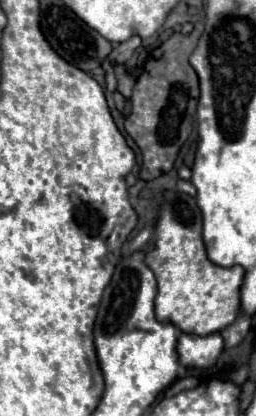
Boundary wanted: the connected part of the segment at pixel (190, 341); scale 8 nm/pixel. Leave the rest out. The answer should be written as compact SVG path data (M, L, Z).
M181 334L177 352L179 352L179 362L191 368L213 368L225 348L225 342L221 334L207 334L207 336L197 336L197 334Z

